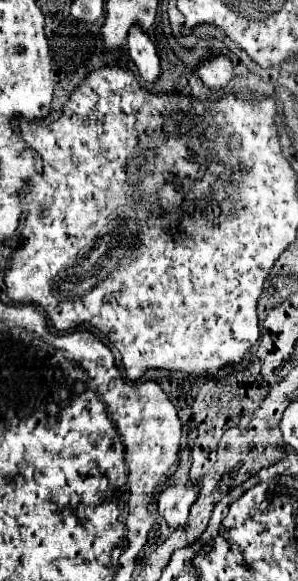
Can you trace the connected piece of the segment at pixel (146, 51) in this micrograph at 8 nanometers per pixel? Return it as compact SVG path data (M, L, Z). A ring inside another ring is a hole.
M140 25L130 27L126 47L128 47L128 53L130 53L132 61L136 63L142 79L148 85L152 85L160 75L160 59L156 55L154 43L150 41L150 37L146 35L146 31Z

